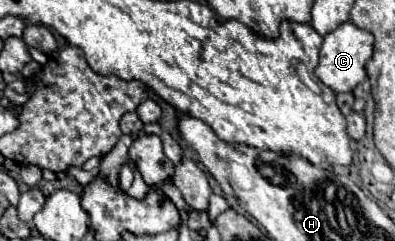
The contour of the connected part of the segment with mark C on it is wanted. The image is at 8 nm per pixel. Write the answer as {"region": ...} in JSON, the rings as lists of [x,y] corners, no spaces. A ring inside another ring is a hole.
{"region":[[[351,21],[339,25],[335,31],[327,33],[325,39],[323,39],[323,45],[321,45],[321,51],[319,51],[319,65],[317,65],[317,69],[315,69],[315,75],[317,75],[327,87],[331,87],[335,93],[353,91],[353,89],[367,77],[365,65],[367,65],[367,61],[371,59],[373,41],[375,41],[375,37],[373,37],[369,31],[359,29],[359,27],[353,25]]]}

